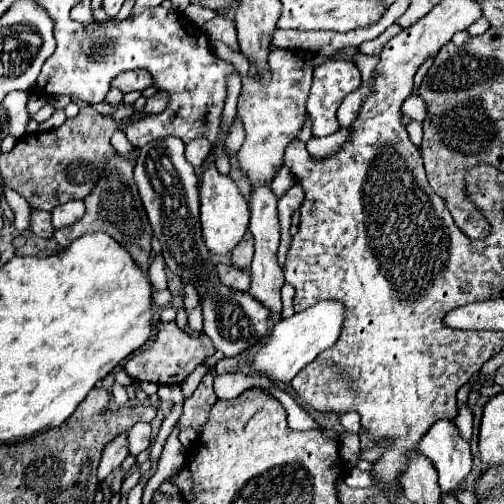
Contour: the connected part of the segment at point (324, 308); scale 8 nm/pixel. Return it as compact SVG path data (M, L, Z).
M321 300L319 304L307 308L299 314L293 314L291 318L283 318L279 322L275 322L275 326L271 328L269 336L265 338L263 348L259 350L253 364L257 370L267 372L267 376L271 376L279 382L289 382L289 380L293 380L293 376L299 370L303 370L321 352L329 350L337 342L343 322L345 322L343 304L339 304L335 300Z

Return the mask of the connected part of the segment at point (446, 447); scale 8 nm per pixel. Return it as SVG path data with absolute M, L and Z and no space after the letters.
M449 418L437 420L419 442L419 450L433 462L439 472L439 488L443 494L453 494L461 490L463 480L471 472L473 456L469 444L459 436L459 430L445 422Z

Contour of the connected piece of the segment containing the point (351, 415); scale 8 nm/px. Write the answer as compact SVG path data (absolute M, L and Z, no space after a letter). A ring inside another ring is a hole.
M347 412L347 414L339 414L341 424L345 426L347 432L351 434L361 434L361 422L359 422L359 414L357 412Z

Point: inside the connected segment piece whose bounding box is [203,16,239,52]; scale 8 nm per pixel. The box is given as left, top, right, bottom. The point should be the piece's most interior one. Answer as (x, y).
(219, 28)

